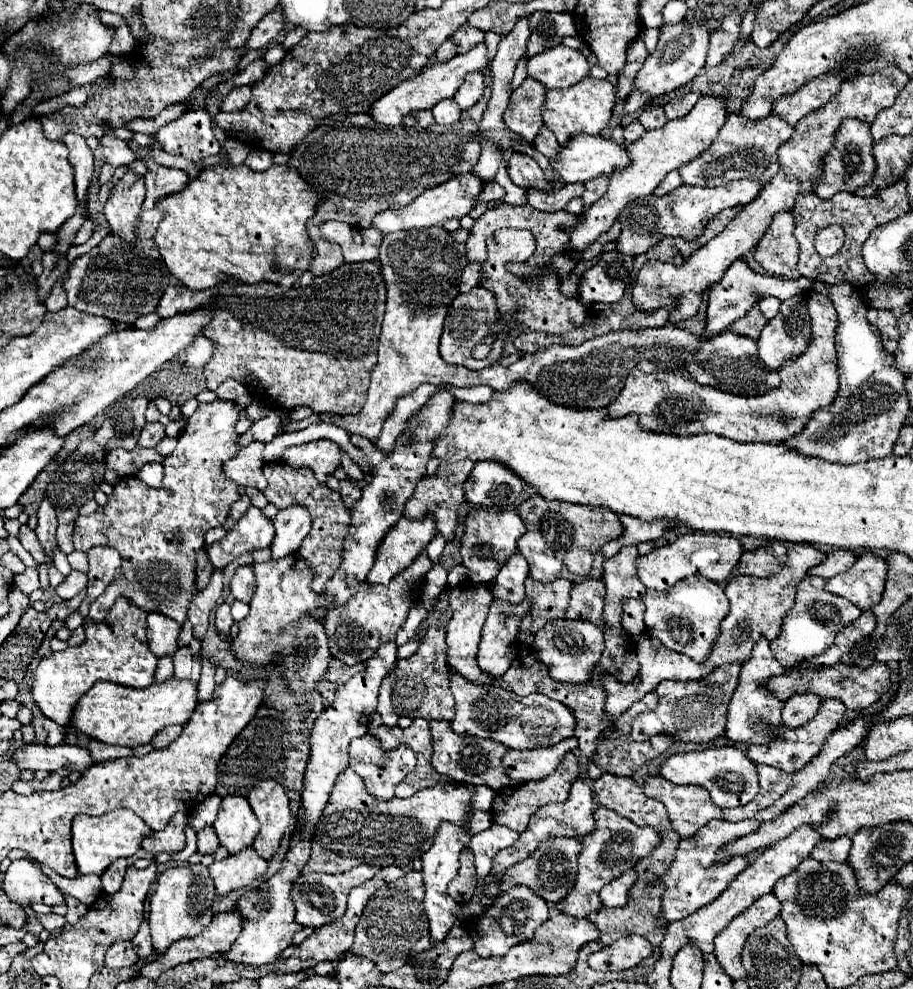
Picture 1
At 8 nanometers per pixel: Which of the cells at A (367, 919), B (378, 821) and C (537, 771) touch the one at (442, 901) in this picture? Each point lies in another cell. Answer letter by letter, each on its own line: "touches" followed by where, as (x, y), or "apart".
A: touches (423, 907)
B: touches (437, 830)
C: apart

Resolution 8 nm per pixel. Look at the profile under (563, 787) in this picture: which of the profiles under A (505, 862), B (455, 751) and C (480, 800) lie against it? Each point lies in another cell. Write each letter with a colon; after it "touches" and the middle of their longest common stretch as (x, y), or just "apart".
A: touches (548, 803)
B: touches (503, 788)
C: touches (493, 800)

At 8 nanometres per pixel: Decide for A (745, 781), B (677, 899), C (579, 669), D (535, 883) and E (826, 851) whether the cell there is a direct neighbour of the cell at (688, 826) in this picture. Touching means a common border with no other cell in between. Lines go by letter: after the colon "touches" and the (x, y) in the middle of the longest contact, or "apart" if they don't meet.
A: touches (691, 784)
B: touches (701, 828)
C: apart
D: apart
E: apart

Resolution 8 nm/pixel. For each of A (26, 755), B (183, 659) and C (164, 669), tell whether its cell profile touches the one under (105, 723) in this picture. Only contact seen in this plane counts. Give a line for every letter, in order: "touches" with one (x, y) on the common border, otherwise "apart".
A: touches (70, 744)
B: touches (181, 678)
C: touches (164, 681)

